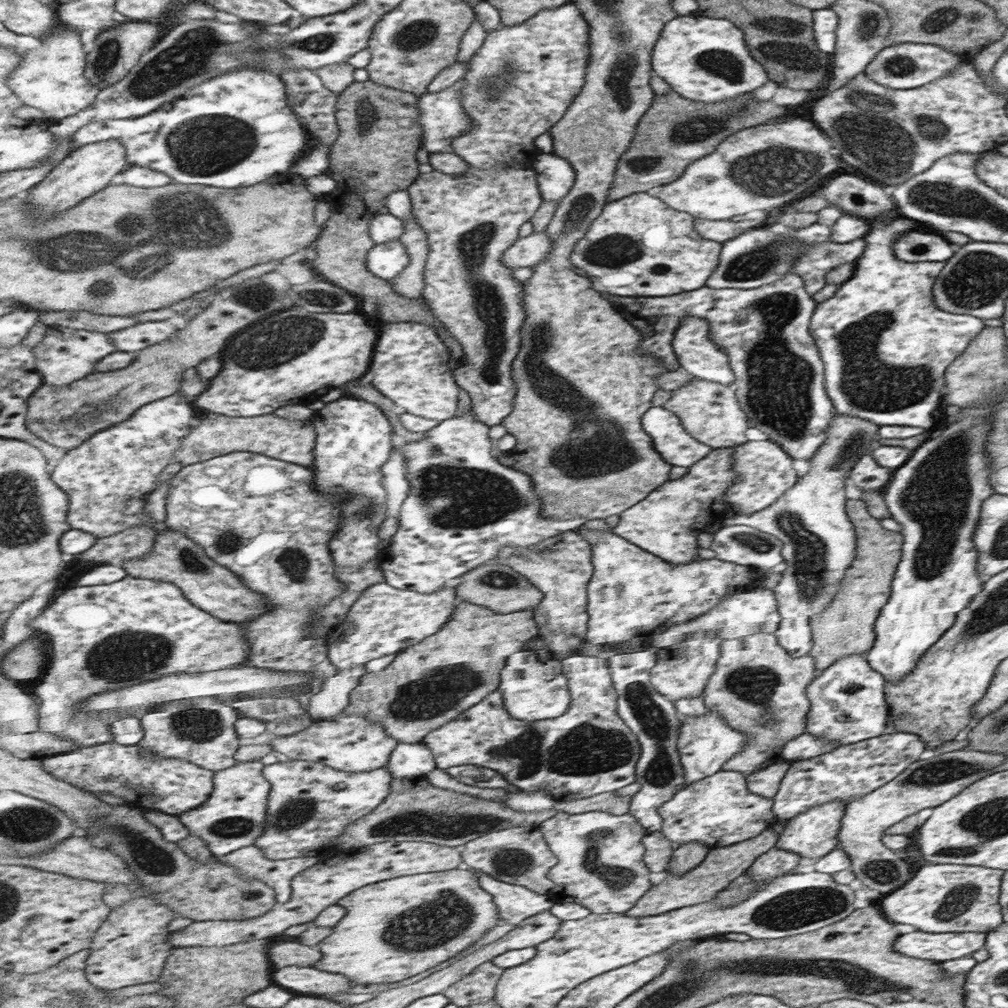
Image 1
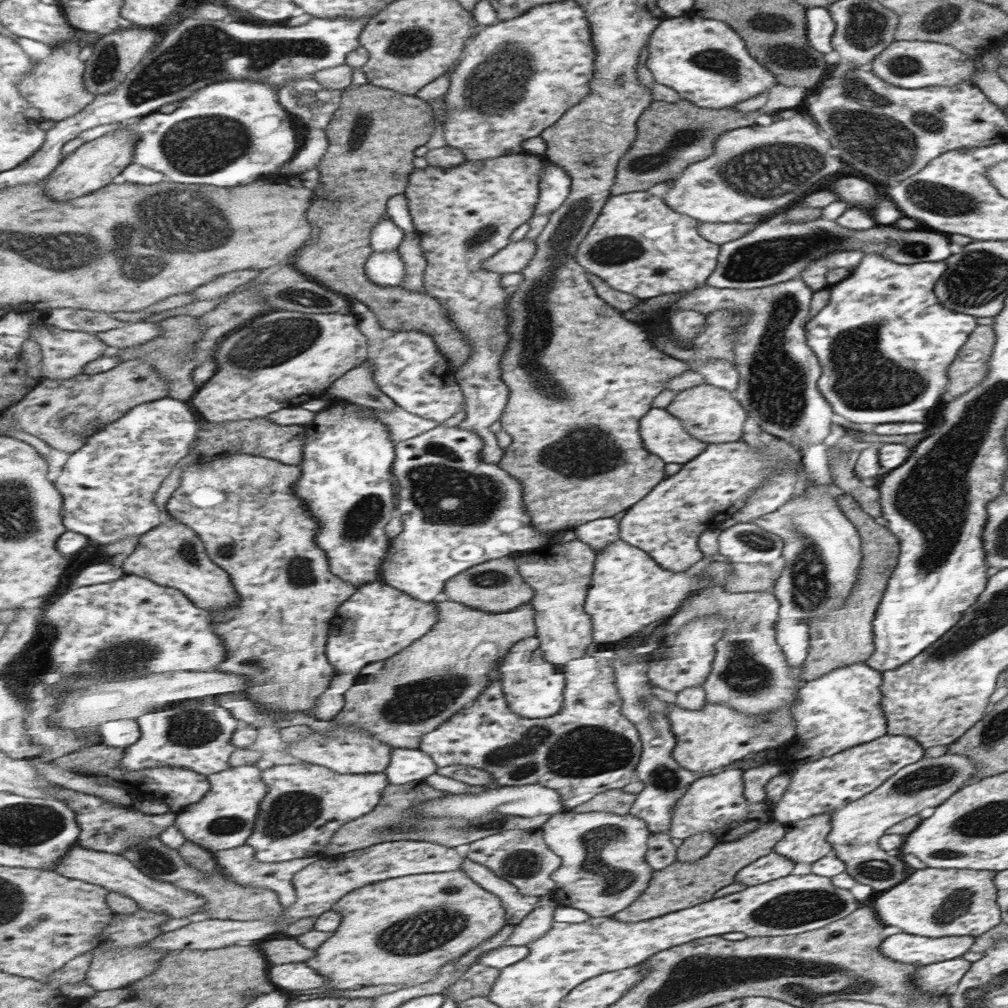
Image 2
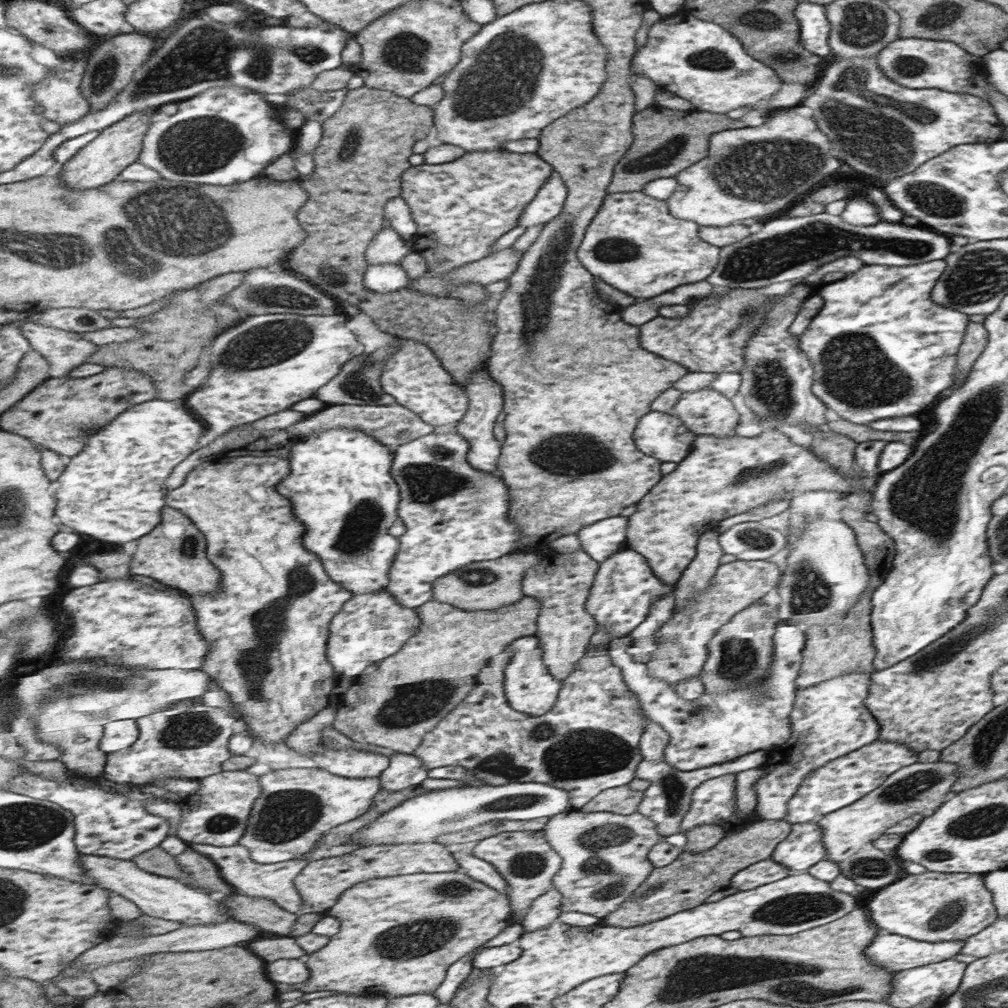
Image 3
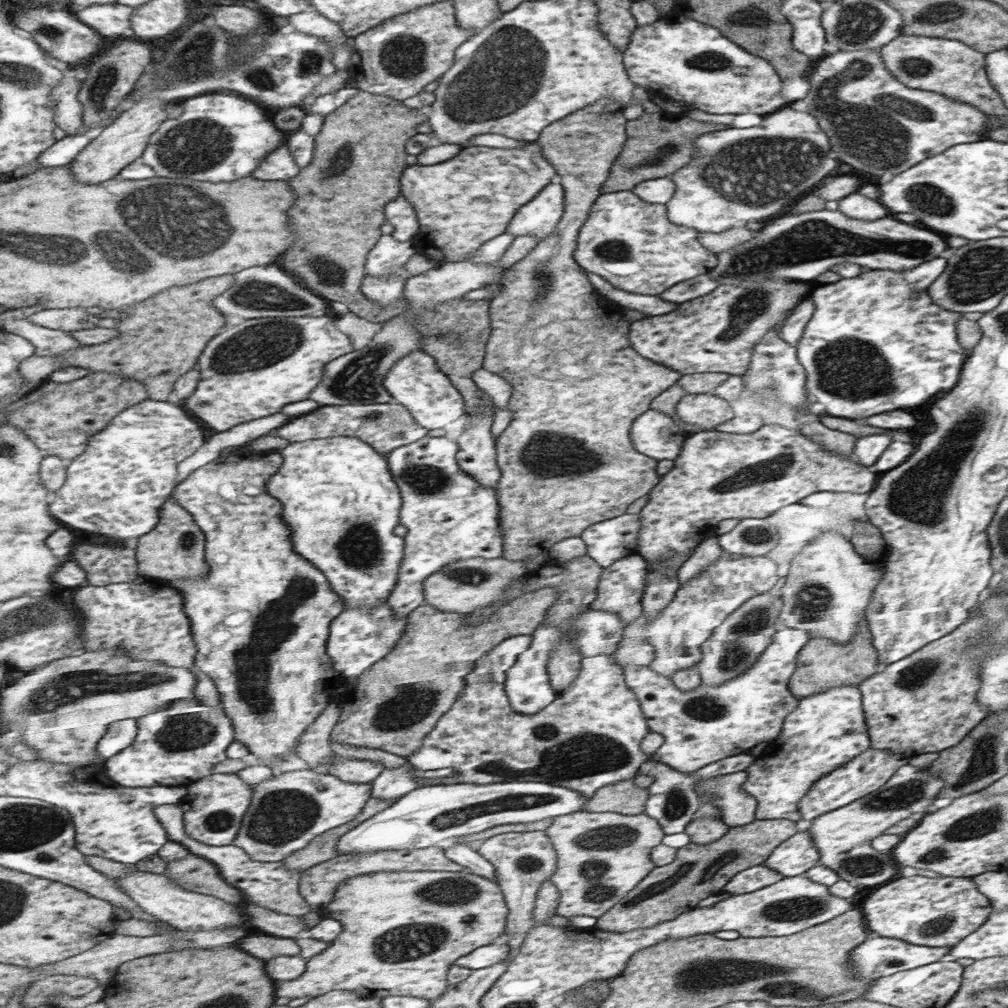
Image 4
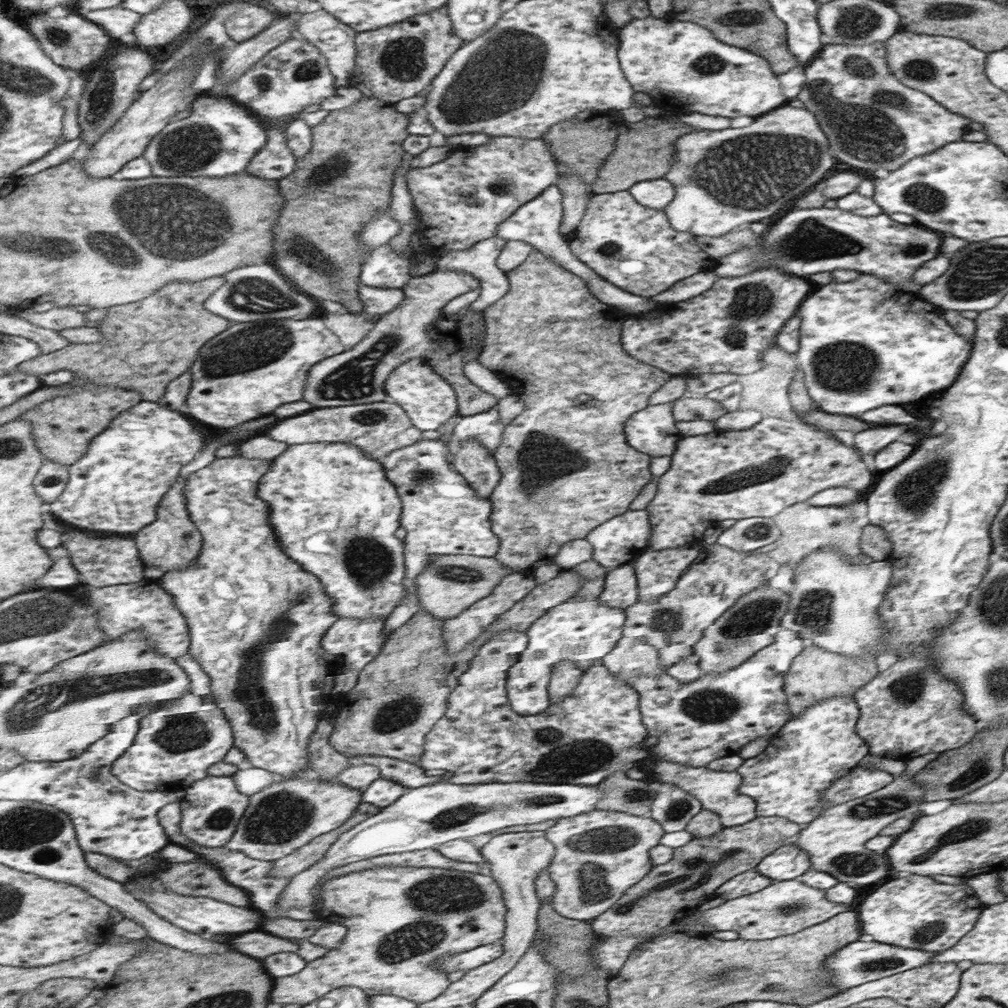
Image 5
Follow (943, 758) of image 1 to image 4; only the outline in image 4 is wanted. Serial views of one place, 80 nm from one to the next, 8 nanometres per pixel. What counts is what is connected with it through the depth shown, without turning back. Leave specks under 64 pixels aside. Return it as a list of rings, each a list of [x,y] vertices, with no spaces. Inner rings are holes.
[[[908,764],[897,768],[884,783],[874,792],[841,808],[816,816],[812,820],[808,833],[820,853],[821,866],[835,871],[837,870],[835,862],[839,862],[841,846],[843,852],[851,852],[853,848],[859,848],[863,842],[883,835],[885,829],[891,828],[904,818],[911,817],[915,813],[925,814],[926,808],[945,787],[944,780],[937,775],[927,772],[927,769],[914,768]]]

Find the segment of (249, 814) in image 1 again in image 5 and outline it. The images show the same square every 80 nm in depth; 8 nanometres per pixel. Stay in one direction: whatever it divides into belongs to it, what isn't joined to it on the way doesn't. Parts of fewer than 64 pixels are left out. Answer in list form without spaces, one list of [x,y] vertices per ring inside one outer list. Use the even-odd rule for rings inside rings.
[[[211,776],[195,781],[183,798],[181,832],[196,845],[207,848],[225,847],[232,841],[241,819],[250,806],[250,797],[241,794],[232,776]]]

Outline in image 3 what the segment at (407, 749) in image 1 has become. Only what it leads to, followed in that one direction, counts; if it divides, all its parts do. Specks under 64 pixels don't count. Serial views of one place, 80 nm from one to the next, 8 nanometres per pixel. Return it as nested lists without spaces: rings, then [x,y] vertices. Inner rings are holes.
[[[394,752],[388,758],[388,769],[380,774],[380,790],[399,792],[421,785],[427,777],[427,768],[411,753]]]

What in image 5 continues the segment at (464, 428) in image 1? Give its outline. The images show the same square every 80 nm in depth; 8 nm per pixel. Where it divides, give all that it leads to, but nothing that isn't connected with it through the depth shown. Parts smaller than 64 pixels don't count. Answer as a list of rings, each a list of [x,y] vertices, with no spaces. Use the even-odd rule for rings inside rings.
[[[439,439],[417,440],[379,459],[400,497],[400,523],[405,534],[405,580],[413,581],[405,587],[406,595],[399,601],[400,605],[385,618],[381,632],[385,636],[407,624],[421,609],[414,580],[424,572],[432,556],[453,554],[495,558],[500,550],[501,540],[491,530],[492,502],[487,497],[478,497],[469,482],[452,468],[451,454],[449,444]]]

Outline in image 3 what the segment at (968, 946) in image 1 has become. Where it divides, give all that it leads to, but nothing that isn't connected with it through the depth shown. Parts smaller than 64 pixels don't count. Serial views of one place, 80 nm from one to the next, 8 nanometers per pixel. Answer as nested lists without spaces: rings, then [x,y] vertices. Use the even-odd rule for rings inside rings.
[[[885,933],[876,938],[865,950],[868,959],[891,974],[900,970],[925,966],[951,959],[964,946],[962,940],[923,942],[905,935]]]

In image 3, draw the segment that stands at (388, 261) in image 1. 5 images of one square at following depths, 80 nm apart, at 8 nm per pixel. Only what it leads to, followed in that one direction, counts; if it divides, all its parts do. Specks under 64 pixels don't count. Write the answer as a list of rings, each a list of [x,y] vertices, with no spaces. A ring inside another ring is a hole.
[[[399,264],[368,265],[363,282],[365,288],[376,293],[393,293],[409,285],[408,276]]]

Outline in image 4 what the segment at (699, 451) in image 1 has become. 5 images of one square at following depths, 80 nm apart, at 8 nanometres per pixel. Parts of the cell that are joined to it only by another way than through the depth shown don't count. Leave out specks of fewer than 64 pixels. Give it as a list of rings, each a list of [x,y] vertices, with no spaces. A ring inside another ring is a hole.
[[[647,409],[632,422],[632,446],[646,457],[661,460],[675,460],[682,450],[682,442],[688,437],[663,412]]]

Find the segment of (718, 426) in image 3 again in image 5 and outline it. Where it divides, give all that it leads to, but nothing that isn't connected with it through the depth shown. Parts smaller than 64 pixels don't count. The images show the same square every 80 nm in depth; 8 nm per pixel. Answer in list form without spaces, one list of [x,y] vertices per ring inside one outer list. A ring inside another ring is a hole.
[[[684,395],[671,405],[673,418],[680,420],[709,420],[714,422],[726,413],[717,401],[704,395]]]

